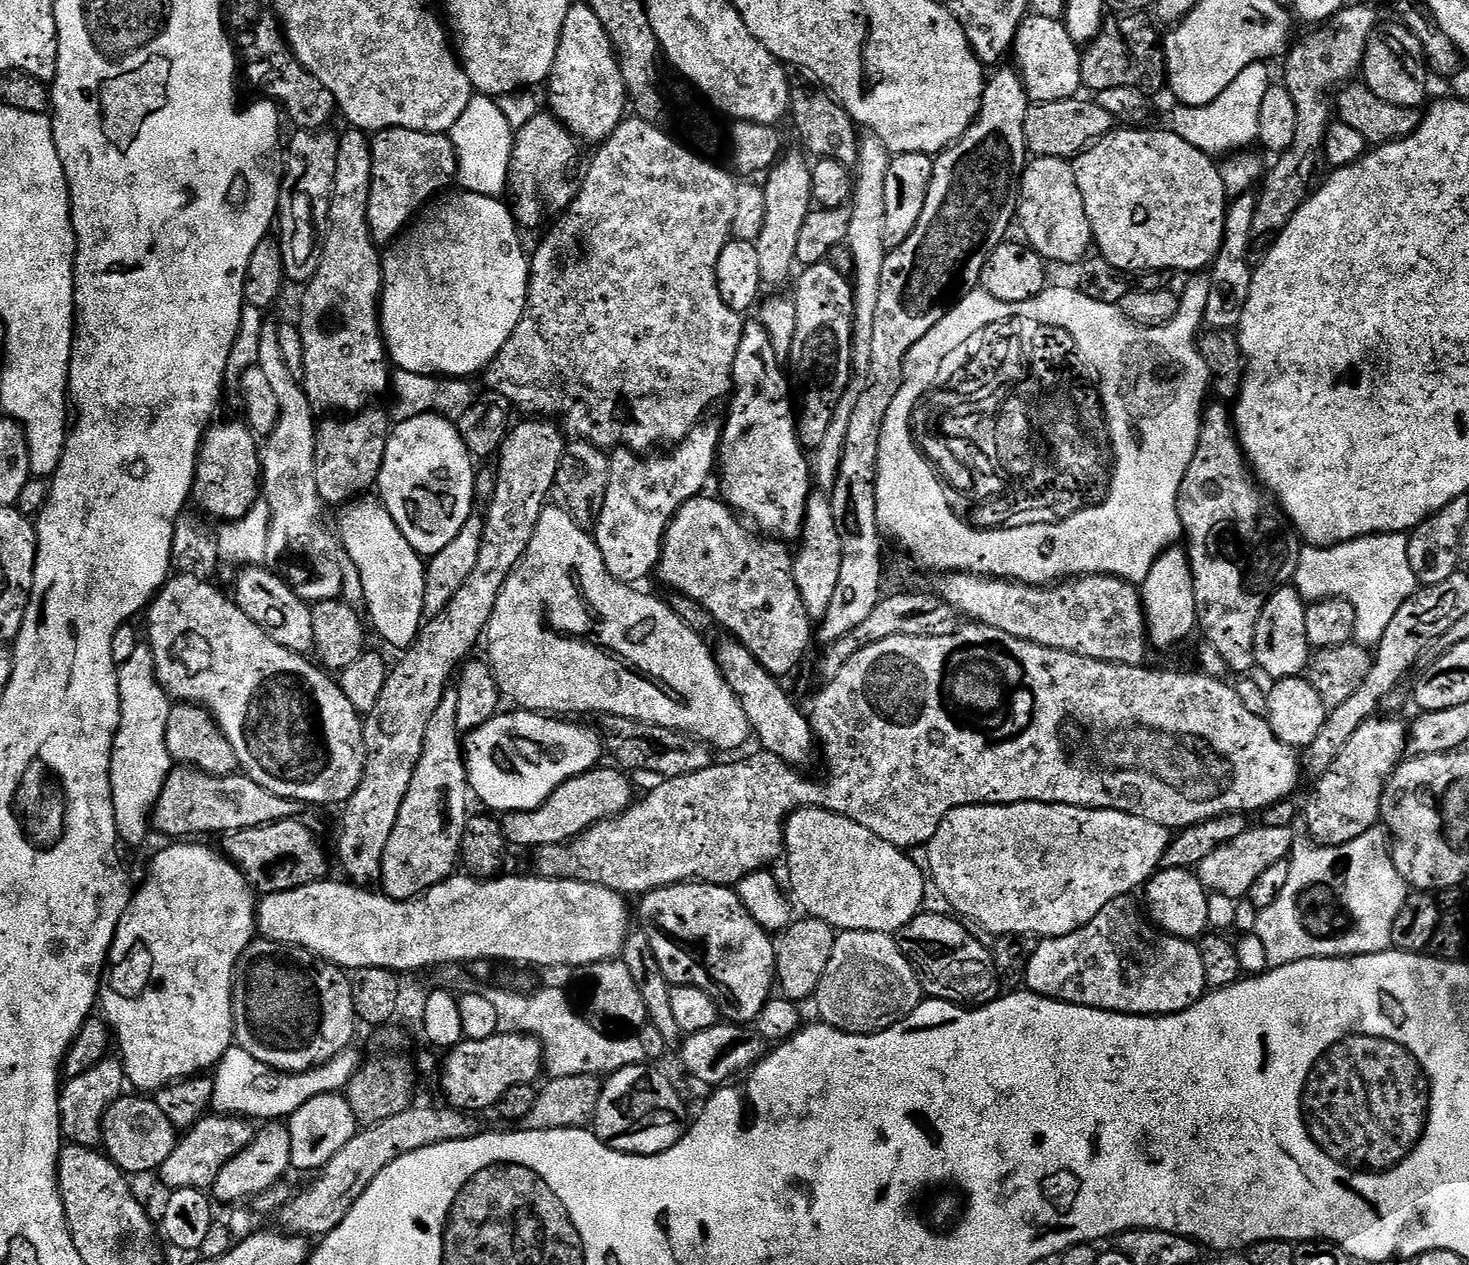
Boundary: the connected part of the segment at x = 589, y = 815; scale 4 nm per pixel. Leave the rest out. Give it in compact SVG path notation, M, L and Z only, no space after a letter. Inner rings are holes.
M597 766L562 782L562 786L558 786L554 794L550 794L550 798L546 798L546 802L534 810L507 813L503 817L502 827L509 845L513 849L535 850L542 846L565 844L567 840L590 830L590 826L631 808L634 803L633 781L616 766L604 767Z

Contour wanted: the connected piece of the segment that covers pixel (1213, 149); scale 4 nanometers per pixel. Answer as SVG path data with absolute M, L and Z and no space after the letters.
M1264 62L1246 66L1246 70L1242 70L1242 74L1238 74L1238 78L1234 78L1234 82L1230 82L1230 86L1226 86L1226 90L1222 90L1222 94L1218 94L1218 98L1206 106L1177 107L1171 127L1183 140L1190 142L1190 146L1216 158L1251 149L1260 139L1258 109L1262 107L1262 98L1266 98L1266 90L1270 86L1268 67Z

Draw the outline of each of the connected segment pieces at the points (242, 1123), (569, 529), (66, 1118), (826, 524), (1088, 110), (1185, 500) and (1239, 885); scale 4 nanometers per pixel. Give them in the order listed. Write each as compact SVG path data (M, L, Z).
M209 1114L203 1116L194 1127L187 1129L179 1137L179 1143L170 1158L160 1168L158 1178L168 1187L168 1190L201 1190L211 1189L212 1183L222 1174L222 1166L233 1160L256 1137L257 1125L253 1121L242 1116L221 1116Z
M545 507L543 514L538 518L538 526L534 530L534 538L530 538L530 546L526 546L526 554L516 563L516 569L506 578L502 590L498 594L498 602L494 602L494 614L488 623L486 644L488 640L487 663L492 669L496 685L505 697L513 700L515 707L529 712L541 714L568 714L564 712L598 712L605 716L621 716L622 718L652 724L654 727L672 728L674 731L688 733L697 740L703 740L713 749L725 748L732 752L750 740L750 729L746 710L742 710L742 702L730 690L730 686L722 678L720 668L711 647L704 645L705 637L699 632L690 630L678 614L674 614L672 607L663 599L656 596L647 596L639 592L639 587L618 582L606 570L602 562L602 554L598 550L595 539L585 529L576 525L576 520L563 507Z
M109 1058L95 1064L86 1074L68 1080L60 1092L60 1130L70 1144L99 1149L104 1139L104 1119L113 1103L126 1092L124 1065L119 1059Z
M816 490L808 497L806 514L804 515L804 531L798 541L792 561L792 573L794 582L798 586L798 594L802 594L802 606L806 606L808 616L814 622L819 622L826 614L826 609L830 607L830 602L834 595L834 589L838 586L838 573L842 566L842 538L838 538L838 526L834 522L834 510L831 499L825 493Z
M1080 99L1032 104L1029 107L1024 123L1024 137L1028 143L1029 153L1033 157L1049 156L1071 161L1085 148L1092 147L1097 140L1107 136L1117 127L1117 117L1112 116L1107 110L1102 110L1101 106L1096 104L1095 99Z
M1209 403L1205 407L1200 418L1200 437L1198 438L1198 446L1194 450L1194 458L1190 458L1190 466L1186 470L1186 478L1182 478L1182 486L1178 490L1178 518L1182 529L1183 539L1188 539L1186 543L1186 551L1188 553L1188 561L1192 567L1192 578L1194 580L1194 598L1196 599L1196 619L1198 628L1203 639L1214 644L1218 653L1222 654L1222 658L1227 662L1229 669L1236 674L1248 674L1256 668L1256 655L1254 654L1254 630L1258 618L1262 614L1262 606L1267 602L1268 595L1272 593L1276 580L1280 576L1280 571L1288 564L1288 551L1291 550L1292 544L1288 539L1294 536L1294 529L1291 520L1284 512L1284 509L1276 503L1275 499L1267 491L1262 490L1258 483L1250 465L1248 457L1244 455L1244 449L1240 447L1240 438L1236 434L1234 427L1234 416L1231 411L1228 412L1220 404Z
M1268 824L1265 828L1252 826L1248 831L1238 834L1238 838L1218 846L1214 854L1209 854L1198 865L1198 875L1202 886L1208 889L1209 893L1225 895L1236 902L1247 897L1250 886L1254 886L1254 882L1258 882L1258 877L1265 870L1270 870L1274 862L1288 860L1293 847L1294 839L1292 840L1290 829L1279 828L1276 824Z

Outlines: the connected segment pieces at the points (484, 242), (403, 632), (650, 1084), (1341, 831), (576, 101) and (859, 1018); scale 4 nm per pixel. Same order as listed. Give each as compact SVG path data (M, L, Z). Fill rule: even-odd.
M452 190L441 195L439 199L429 203L423 209L419 219L382 256L384 291L380 293L380 330L384 334L384 345L388 347L391 363L397 369L412 371L414 374L451 378L472 378L475 372L476 375L483 373L491 360L498 354L498 350L502 350L502 346L506 346L506 338L510 338L510 334L514 334L514 326L518 326L524 308L528 304L530 260L526 252L524 256L524 248L520 245L520 235L522 232L516 219L512 216L511 207L503 199L494 196Z
M359 496L339 509L338 528L348 554L347 559L358 567L359 577L365 592L365 609L368 618L379 636L394 648L406 650L416 640L424 622L425 574L423 557L419 556L398 530L397 524L386 510L383 501L377 497Z
M647 1063L631 1064L619 1068L603 1081L596 1117L592 1119L591 1127L604 1144L616 1152L624 1152L627 1156L657 1156L670 1150L683 1138L690 1124L688 1108L682 1097L676 1093L676 1088L659 1072L659 1067L649 1066Z
M1380 714L1369 718L1354 730L1350 742L1342 746L1338 758L1315 781L1312 793L1304 804L1304 824L1315 843L1329 848L1354 842L1358 834L1377 827L1381 823L1380 798L1389 776L1401 763L1406 752L1408 728L1400 718L1389 718ZM1392 719L1392 720L1387 720Z
M574 2L569 6L566 22L562 22L558 54L554 58L552 75L546 81L547 88L549 104L547 107L552 115L559 118L572 131L577 141L587 140L592 146L598 146L598 138L602 138L602 134L606 134L608 140L610 134L614 134L614 130L620 124L618 118L626 118L626 113L629 111L626 82L622 78L620 64L616 61L616 51L610 42L610 34L606 34L606 26L602 26L598 14L594 14L594 10L590 10L590 6L582 2Z
M840 932L834 942L834 954L826 962L822 982L818 982L814 1003L823 1023L834 1030L855 1036L873 1036L890 1030L902 1018L909 1016L920 1005L922 989L916 969L902 954L897 937L886 932Z

